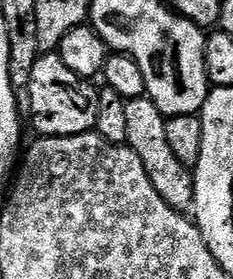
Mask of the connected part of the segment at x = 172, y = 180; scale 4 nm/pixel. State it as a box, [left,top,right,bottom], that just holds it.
[125,96,194,211]

